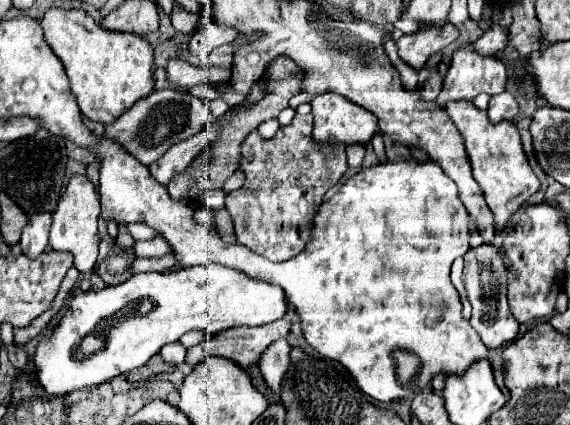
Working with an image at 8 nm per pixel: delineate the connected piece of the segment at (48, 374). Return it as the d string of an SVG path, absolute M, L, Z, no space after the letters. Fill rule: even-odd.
M204 263L172 273L136 273L120 285L104 287L102 291L82 291L72 297L66 313L60 317L52 333L44 337L34 351L34 375L48 395L58 397L76 389L86 389L112 381L118 375L126 375L132 369L142 367L164 345L178 341L184 333L192 329L200 329L210 335L240 325L266 325L284 317L284 313L286 297L280 287L256 281L242 271L220 263ZM142 299L148 299L154 305L152 311L146 315L138 313Z

